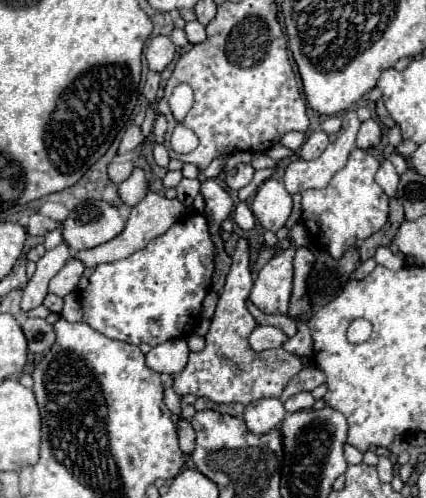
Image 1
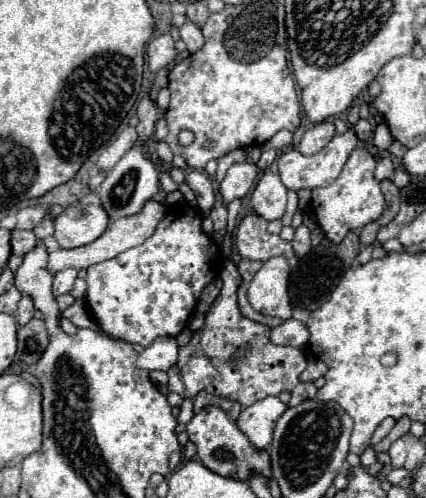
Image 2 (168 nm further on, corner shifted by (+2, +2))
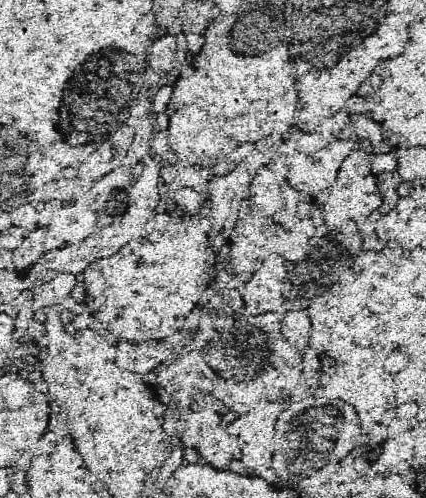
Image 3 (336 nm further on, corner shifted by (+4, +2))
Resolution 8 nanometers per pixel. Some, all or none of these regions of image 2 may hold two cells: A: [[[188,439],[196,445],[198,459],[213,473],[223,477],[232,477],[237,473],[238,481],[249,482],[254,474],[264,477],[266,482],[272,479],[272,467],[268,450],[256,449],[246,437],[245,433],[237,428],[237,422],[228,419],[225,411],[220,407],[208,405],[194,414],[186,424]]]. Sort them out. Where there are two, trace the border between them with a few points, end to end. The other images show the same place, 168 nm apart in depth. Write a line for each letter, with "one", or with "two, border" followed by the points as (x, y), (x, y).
A: one

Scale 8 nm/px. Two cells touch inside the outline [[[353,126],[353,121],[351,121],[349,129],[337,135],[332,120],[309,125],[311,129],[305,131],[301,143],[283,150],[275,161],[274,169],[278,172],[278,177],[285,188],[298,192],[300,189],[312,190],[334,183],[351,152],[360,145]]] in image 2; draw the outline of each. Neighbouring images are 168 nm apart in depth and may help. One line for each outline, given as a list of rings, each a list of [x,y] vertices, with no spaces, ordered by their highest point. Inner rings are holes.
[[[325,120],[322,123],[311,124],[309,127],[311,129],[305,131],[301,143],[296,143],[298,150],[306,156],[321,151],[321,149],[327,146],[327,143],[331,141],[333,135],[336,134],[336,129],[332,120]]]
[[[351,121],[349,129],[345,133],[333,135],[327,146],[313,155],[306,156],[302,154],[297,146],[291,146],[279,153],[274,169],[278,172],[278,177],[280,177],[285,188],[298,192],[300,189],[312,190],[334,183],[337,177],[339,177],[341,170],[343,170],[351,152],[360,145],[353,126],[353,121]]]

